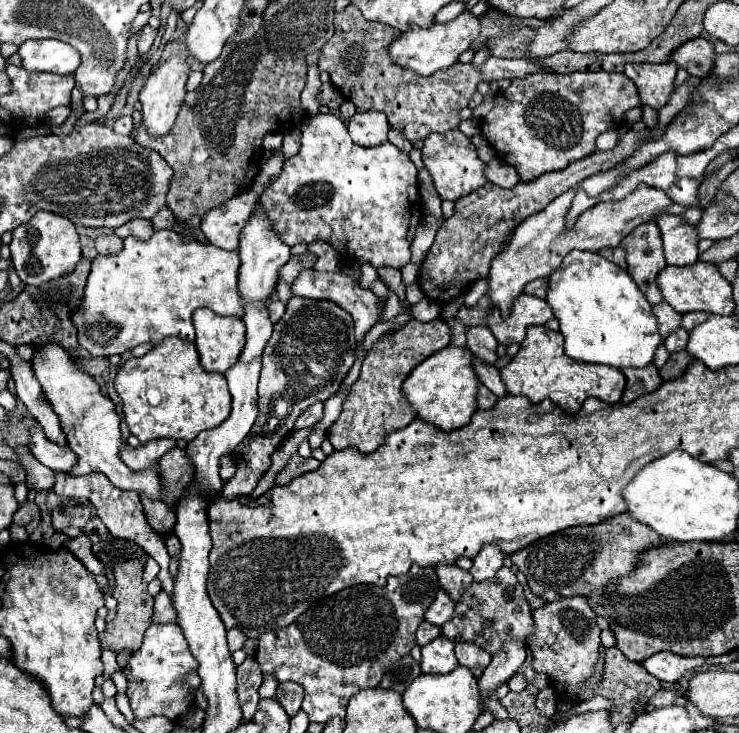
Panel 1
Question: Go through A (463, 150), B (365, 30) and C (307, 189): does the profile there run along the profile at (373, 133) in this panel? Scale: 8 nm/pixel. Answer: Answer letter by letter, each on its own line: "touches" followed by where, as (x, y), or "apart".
A: apart
B: touches (377, 111)
C: touches (362, 145)

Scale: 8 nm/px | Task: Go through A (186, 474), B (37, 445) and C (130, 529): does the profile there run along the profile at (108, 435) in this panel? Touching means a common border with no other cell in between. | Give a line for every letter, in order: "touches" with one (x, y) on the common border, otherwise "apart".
A: touches (162, 481)
B: touches (75, 455)
C: touches (108, 478)

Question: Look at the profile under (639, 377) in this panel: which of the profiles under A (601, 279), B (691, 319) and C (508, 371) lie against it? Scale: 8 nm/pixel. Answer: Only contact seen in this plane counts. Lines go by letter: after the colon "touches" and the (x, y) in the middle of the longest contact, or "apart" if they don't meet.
A: touches (637, 367)
B: apart
C: touches (624, 383)

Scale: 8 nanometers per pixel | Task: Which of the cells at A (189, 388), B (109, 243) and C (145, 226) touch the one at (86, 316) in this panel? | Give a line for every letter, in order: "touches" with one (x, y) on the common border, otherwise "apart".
A: touches (177, 337)
B: touches (114, 253)
C: touches (139, 239)

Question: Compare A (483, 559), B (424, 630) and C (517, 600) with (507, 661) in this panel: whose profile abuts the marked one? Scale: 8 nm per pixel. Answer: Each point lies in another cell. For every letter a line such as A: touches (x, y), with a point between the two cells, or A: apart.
A: apart
B: apart
C: touches (509, 642)

